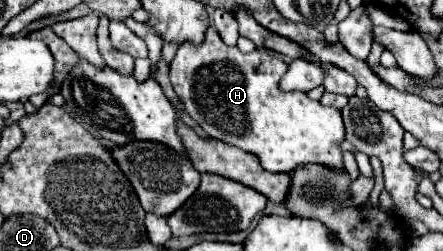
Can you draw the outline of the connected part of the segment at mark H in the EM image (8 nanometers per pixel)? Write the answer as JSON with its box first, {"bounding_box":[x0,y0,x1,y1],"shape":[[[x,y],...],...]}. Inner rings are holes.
{"bounding_box":[170,28,344,172],"shape":[[[208,28],[204,44],[182,44],[178,48],[170,64],[170,80],[190,118],[208,136],[256,154],[266,170],[292,172],[296,166],[308,162],[318,162],[328,168],[342,170],[342,150],[338,144],[344,140],[344,124],[340,110],[310,100],[306,92],[280,90],[280,78],[286,70],[288,64],[280,56],[268,54],[264,50],[242,54],[236,46],[226,46],[214,28]]]}

